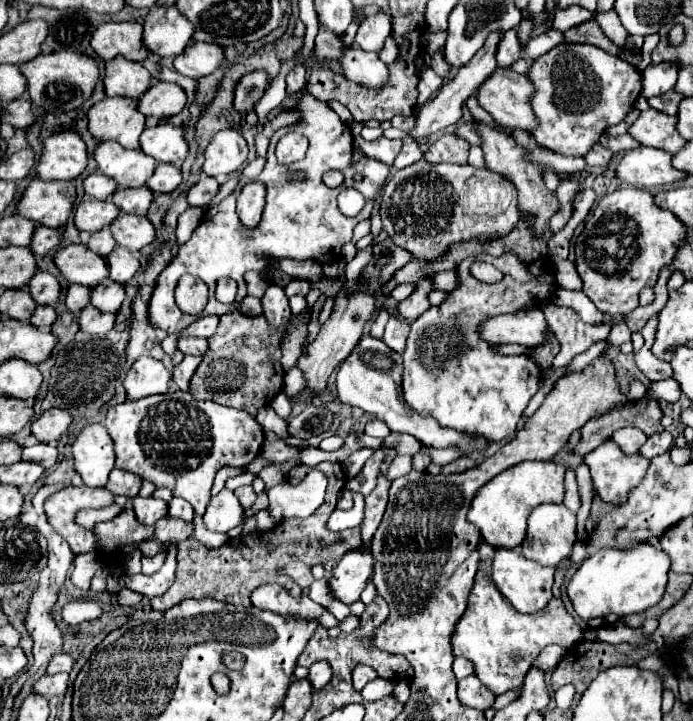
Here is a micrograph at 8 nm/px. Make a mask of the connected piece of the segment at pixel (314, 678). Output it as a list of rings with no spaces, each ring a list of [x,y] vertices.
[[[315,662],[311,668],[309,668],[309,678],[311,678],[311,684],[313,684],[313,690],[319,690],[323,688],[323,684],[327,684],[331,680],[331,666],[327,662]]]

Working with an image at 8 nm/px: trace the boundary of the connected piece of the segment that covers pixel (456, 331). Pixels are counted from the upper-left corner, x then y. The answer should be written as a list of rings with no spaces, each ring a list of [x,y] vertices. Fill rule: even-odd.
[[[505,252],[503,256],[477,254],[477,260],[491,262],[495,268],[503,272],[503,280],[497,284],[479,284],[469,274],[469,258],[463,260],[457,268],[457,286],[447,294],[445,302],[439,306],[431,306],[421,318],[411,324],[411,334],[407,338],[407,348],[403,352],[403,398],[405,402],[423,416],[433,416],[441,426],[475,432],[485,436],[489,442],[501,442],[515,434],[515,426],[527,408],[533,394],[539,390],[541,370],[529,360],[529,356],[505,356],[497,350],[495,344],[489,344],[481,338],[481,324],[493,316],[525,310],[533,304],[541,304],[553,296],[557,290],[557,280],[553,270],[549,270],[541,260],[525,262],[515,252]],[[535,268],[539,276],[531,272]]]

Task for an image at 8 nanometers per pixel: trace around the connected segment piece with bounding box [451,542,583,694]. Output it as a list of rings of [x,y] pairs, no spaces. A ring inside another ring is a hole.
[[[483,542],[481,548],[481,562],[475,576],[475,584],[469,592],[467,610],[455,624],[455,630],[451,634],[451,648],[453,656],[465,656],[475,666],[475,676],[491,688],[495,694],[503,694],[511,688],[517,688],[523,684],[523,678],[527,670],[531,668],[533,660],[547,644],[559,644],[563,648],[575,646],[583,630],[575,622],[575,618],[565,610],[561,600],[555,600],[555,604],[549,604],[547,610],[537,614],[519,614],[509,604],[509,600],[497,592],[493,578],[491,578],[491,564],[495,556],[495,548],[491,544]]]

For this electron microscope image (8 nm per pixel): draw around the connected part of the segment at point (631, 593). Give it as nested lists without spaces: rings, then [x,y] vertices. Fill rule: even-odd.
[[[649,542],[637,544],[629,550],[603,548],[583,560],[567,586],[567,594],[577,616],[581,616],[591,628],[601,628],[603,624],[613,624],[627,614],[655,606],[665,592],[669,570],[671,556]]]

